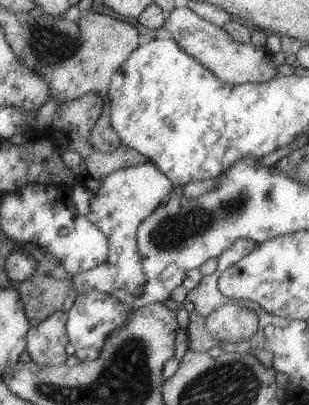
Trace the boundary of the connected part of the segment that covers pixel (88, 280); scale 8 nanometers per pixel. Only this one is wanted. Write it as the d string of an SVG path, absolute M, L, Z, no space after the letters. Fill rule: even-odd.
M149 160L103 177L99 189L95 193L90 192L89 213L86 218L106 237L107 259L97 271L73 274L71 287L77 294L89 290L109 293L117 289L139 293L139 289L143 289L143 271L135 241L136 229L143 218L163 202L171 191L171 186L168 176L163 175Z

